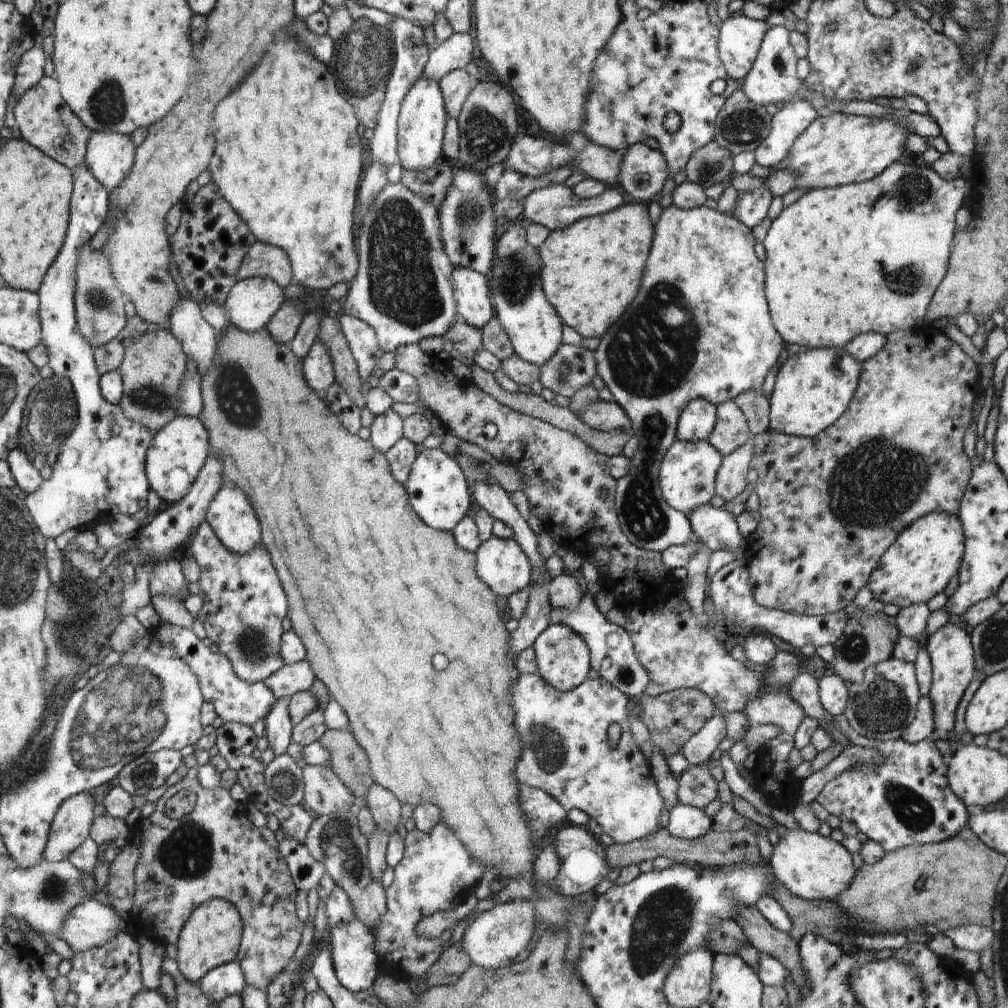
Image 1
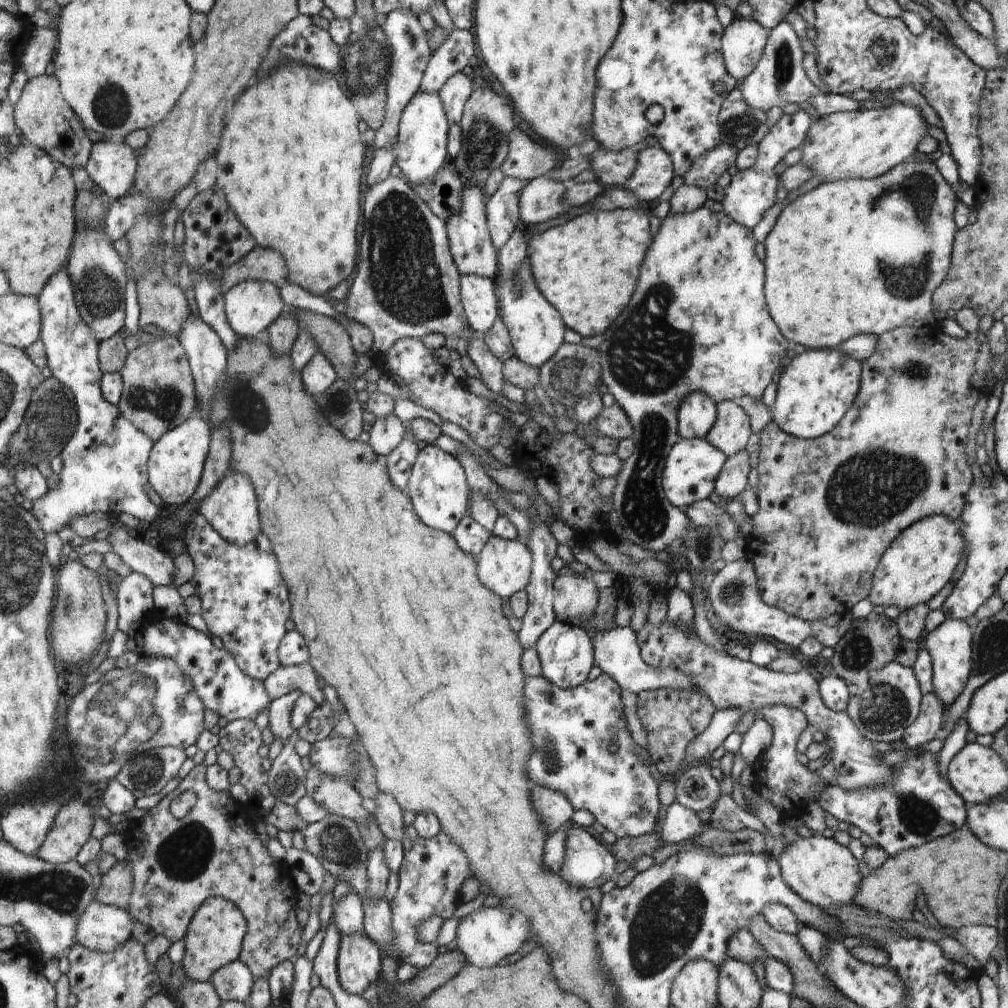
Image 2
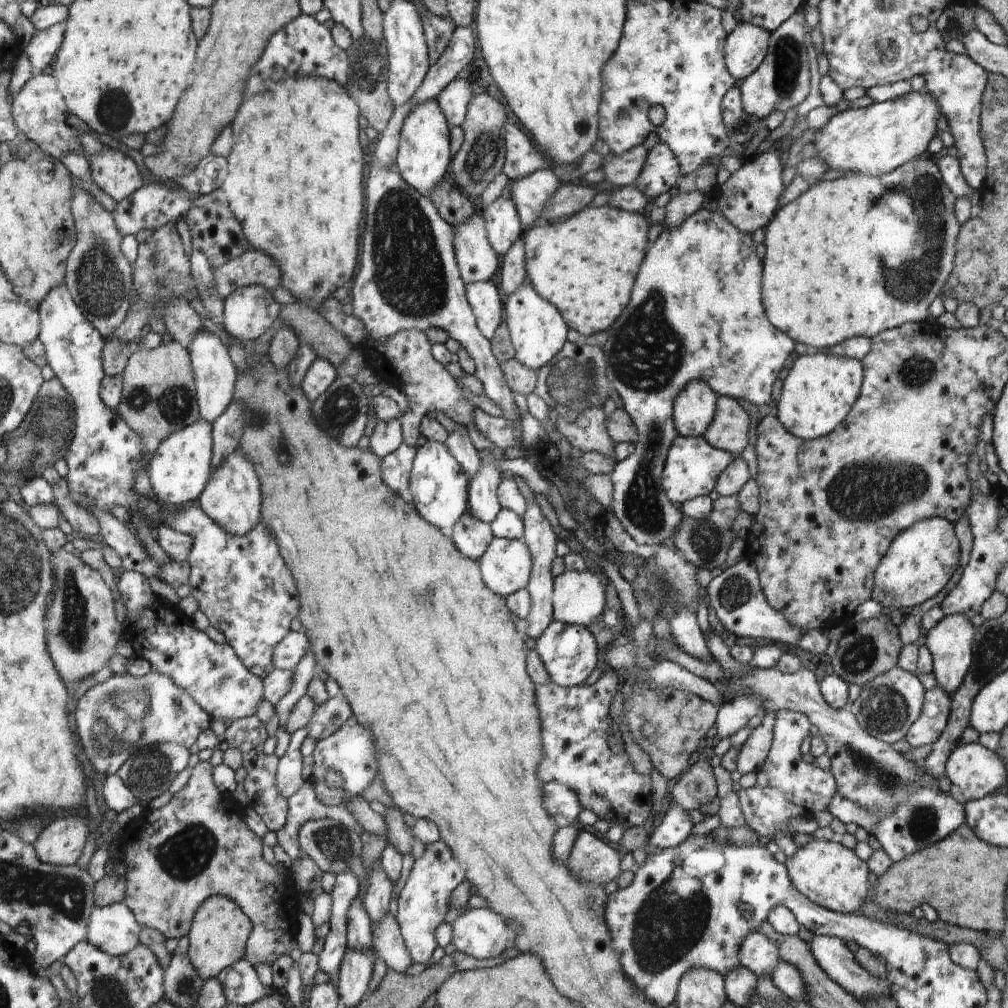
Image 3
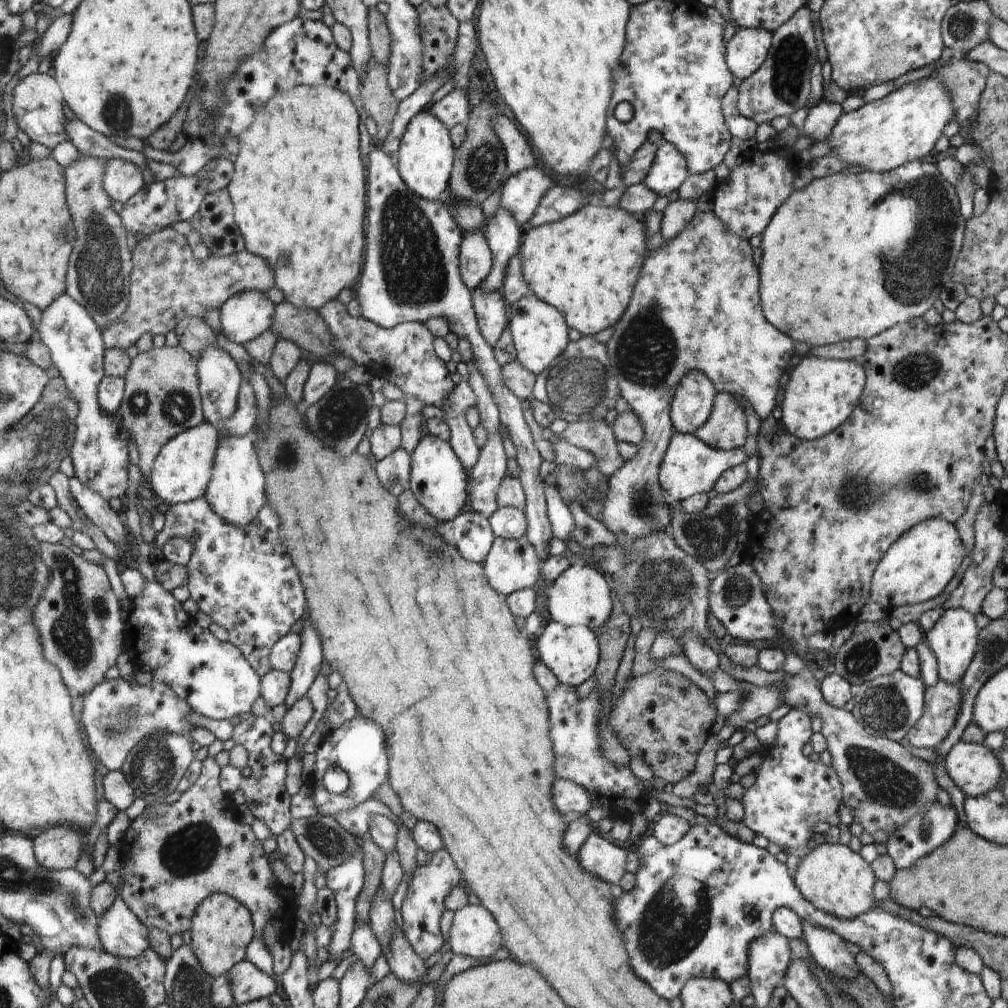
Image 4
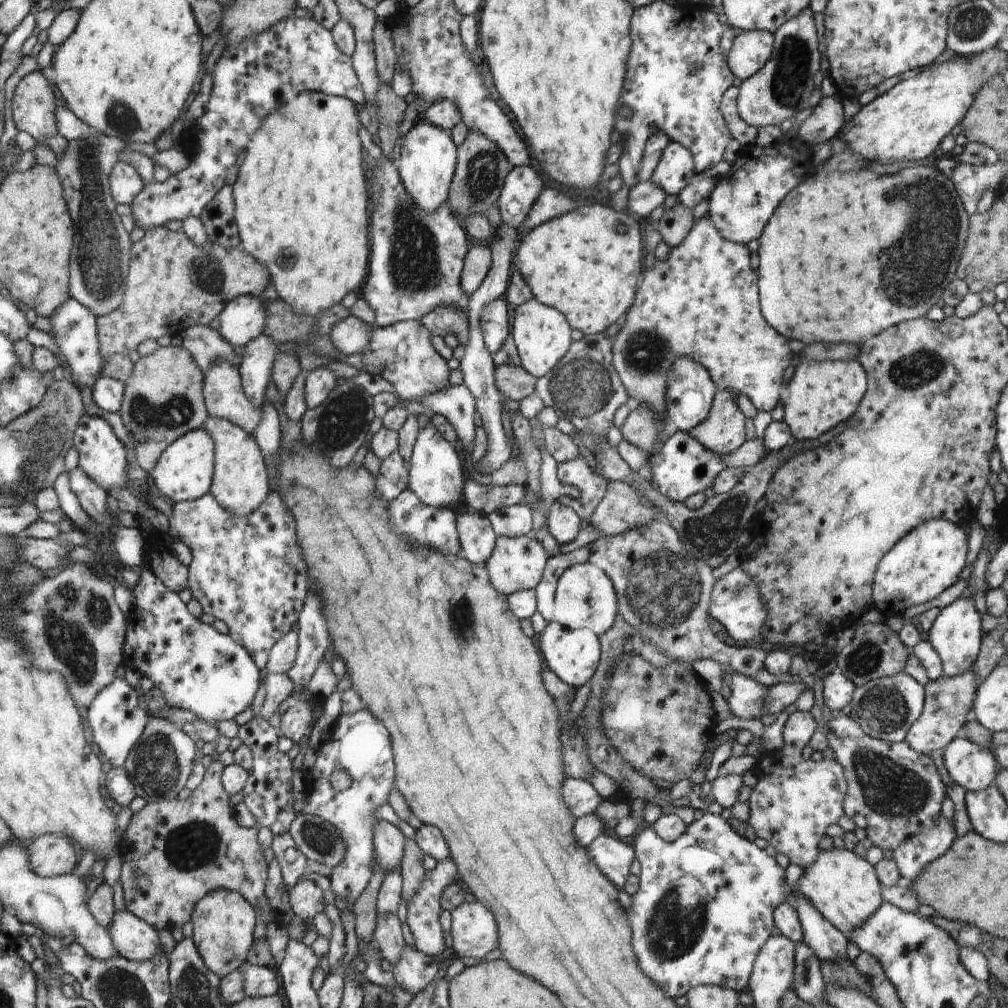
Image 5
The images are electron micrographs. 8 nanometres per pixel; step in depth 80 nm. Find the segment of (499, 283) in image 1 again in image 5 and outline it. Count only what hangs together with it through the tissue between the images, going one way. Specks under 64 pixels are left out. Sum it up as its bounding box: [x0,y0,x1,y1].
[512,297,572,378]

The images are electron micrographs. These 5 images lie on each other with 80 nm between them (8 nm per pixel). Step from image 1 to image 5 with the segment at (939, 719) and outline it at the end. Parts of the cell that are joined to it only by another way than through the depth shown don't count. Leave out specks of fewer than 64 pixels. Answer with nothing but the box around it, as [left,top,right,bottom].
[926,596,983,677]

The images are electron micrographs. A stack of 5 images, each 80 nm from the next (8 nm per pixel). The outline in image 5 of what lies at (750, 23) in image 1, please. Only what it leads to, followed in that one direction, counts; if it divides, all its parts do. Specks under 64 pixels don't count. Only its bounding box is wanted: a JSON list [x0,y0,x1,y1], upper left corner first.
[727,30,775,81]

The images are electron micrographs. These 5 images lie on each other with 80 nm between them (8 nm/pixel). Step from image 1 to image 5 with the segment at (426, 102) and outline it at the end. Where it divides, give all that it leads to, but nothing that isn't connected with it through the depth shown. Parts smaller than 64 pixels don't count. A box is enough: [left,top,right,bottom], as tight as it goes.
[396,117,458,213]

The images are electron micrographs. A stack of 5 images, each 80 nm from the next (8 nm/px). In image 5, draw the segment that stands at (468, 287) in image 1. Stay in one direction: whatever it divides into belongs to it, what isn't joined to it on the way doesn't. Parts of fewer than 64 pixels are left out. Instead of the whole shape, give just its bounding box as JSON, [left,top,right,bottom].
[480,296,510,353]

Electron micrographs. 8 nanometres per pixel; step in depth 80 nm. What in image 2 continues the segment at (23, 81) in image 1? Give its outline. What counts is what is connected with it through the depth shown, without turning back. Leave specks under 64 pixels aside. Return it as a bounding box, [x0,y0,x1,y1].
[21,27,59,79]

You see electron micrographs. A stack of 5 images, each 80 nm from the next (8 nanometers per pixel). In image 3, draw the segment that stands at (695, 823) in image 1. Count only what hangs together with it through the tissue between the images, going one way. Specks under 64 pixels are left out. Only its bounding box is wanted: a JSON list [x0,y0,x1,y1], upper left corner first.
[649,802,692,848]

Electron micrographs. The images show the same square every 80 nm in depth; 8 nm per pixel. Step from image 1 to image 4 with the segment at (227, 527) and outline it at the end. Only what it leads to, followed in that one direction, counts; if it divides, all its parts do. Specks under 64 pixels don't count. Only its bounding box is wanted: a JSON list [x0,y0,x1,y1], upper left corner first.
[203,432,268,527]

